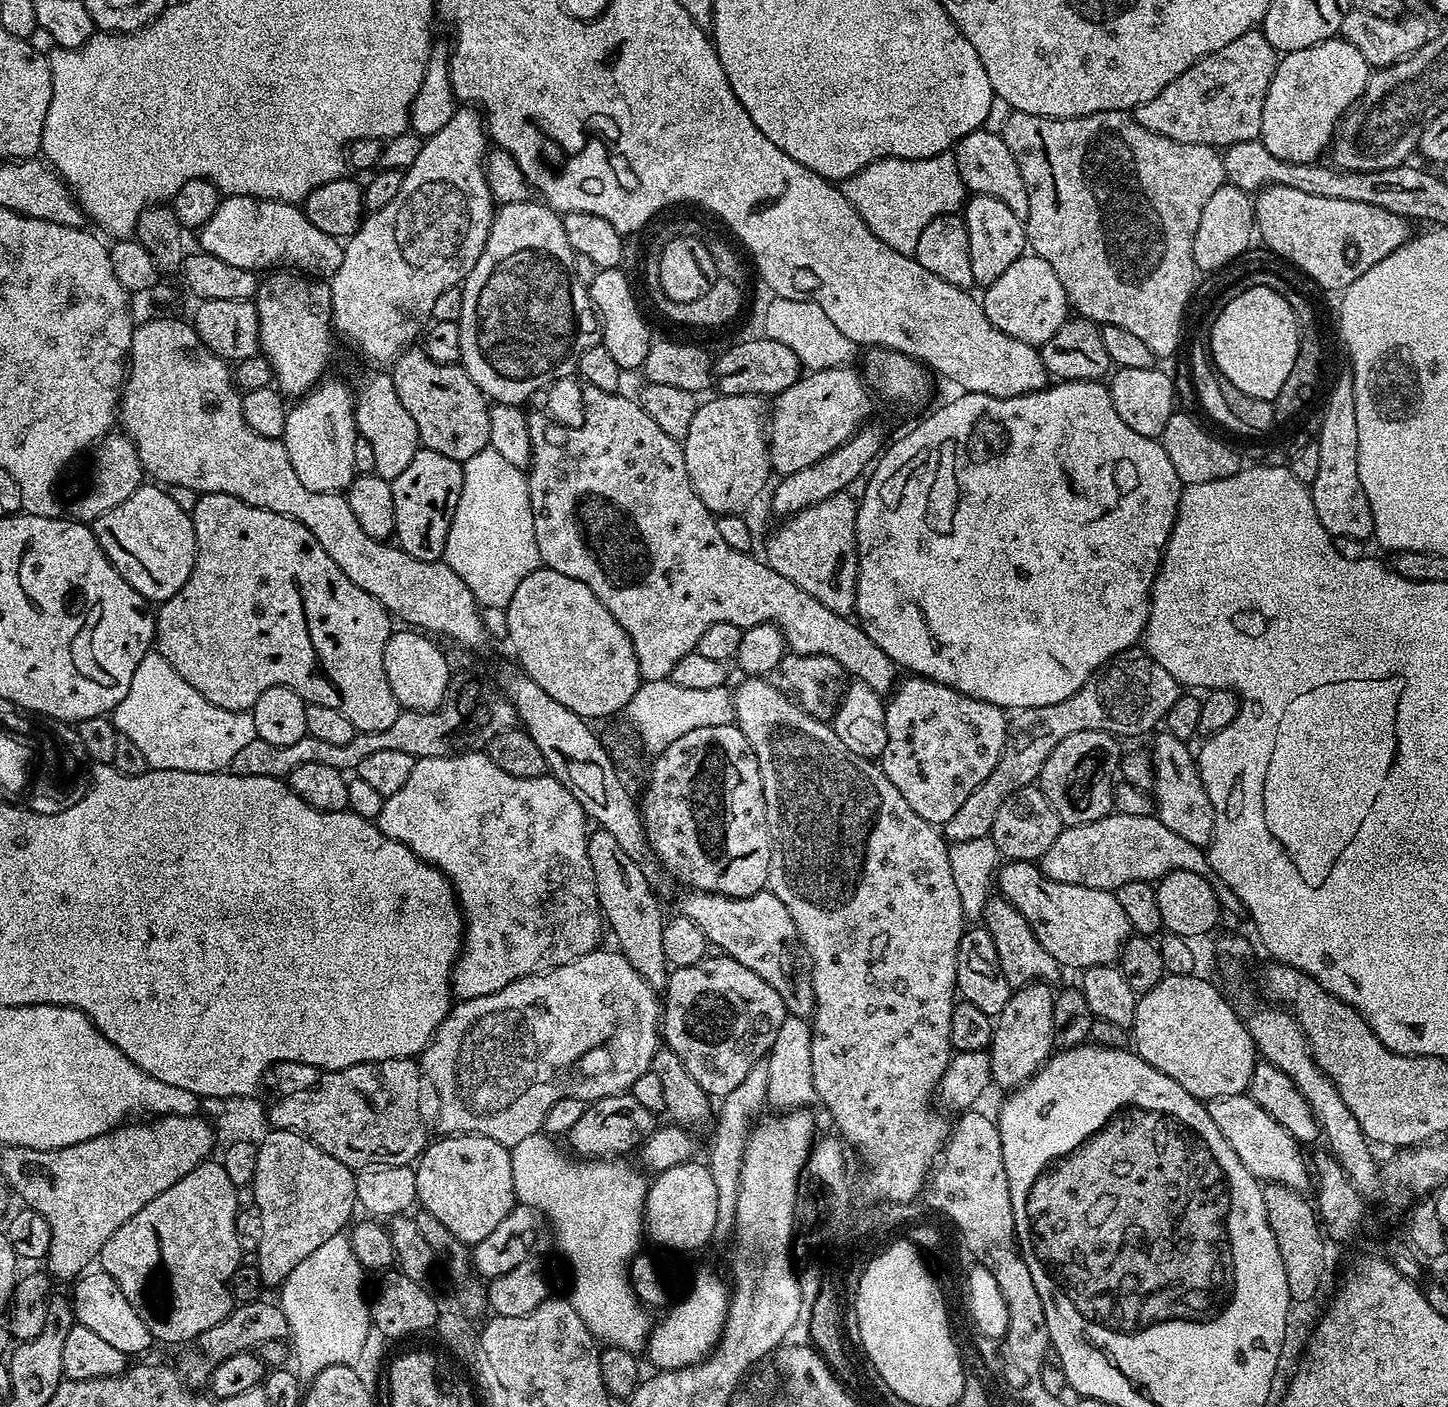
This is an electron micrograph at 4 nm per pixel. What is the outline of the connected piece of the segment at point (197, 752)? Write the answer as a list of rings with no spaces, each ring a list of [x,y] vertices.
[[[155,650],[138,662],[130,690],[126,690],[126,698],[118,702],[110,719],[121,736],[130,738],[146,754],[149,769],[223,772],[238,750],[256,740],[251,711],[235,712],[214,706]]]

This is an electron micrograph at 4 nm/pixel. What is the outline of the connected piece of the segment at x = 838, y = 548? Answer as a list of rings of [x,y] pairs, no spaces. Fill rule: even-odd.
[[[839,492],[787,517],[773,530],[763,553],[768,567],[782,574],[782,578],[790,578],[790,582],[818,598],[822,606],[834,610],[839,616],[848,616],[856,606],[857,503],[847,492]]]

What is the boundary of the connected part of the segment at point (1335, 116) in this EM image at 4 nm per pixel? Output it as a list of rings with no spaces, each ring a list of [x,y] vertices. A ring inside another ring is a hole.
[[[1343,38],[1323,40],[1314,46],[1306,46],[1306,50],[1285,52],[1277,59],[1274,78],[1266,90],[1266,106],[1262,106],[1262,126],[1259,141],[1274,154],[1274,158],[1282,158],[1295,164],[1315,164],[1325,155],[1332,143],[1332,137],[1340,122],[1340,117],[1359,100],[1366,90],[1366,82],[1370,75],[1370,65],[1362,58],[1362,50]]]

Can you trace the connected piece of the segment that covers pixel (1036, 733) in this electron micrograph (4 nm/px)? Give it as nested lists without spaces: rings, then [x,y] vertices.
[[[1129,650],[1119,652],[1113,660],[1101,664],[1083,686],[1070,694],[1070,698],[1054,706],[1019,709],[1008,725],[1008,741],[1002,750],[1002,758],[998,758],[998,766],[994,766],[990,778],[962,802],[954,818],[942,826],[944,839],[957,844],[987,837],[998,815],[998,806],[1019,788],[1039,781],[1046,758],[1050,758],[1054,746],[1058,746],[1062,738],[1070,738],[1070,734],[1079,732],[1108,732],[1117,738],[1140,736],[1163,721],[1181,694],[1182,685],[1170,678],[1152,656],[1143,650]]]

